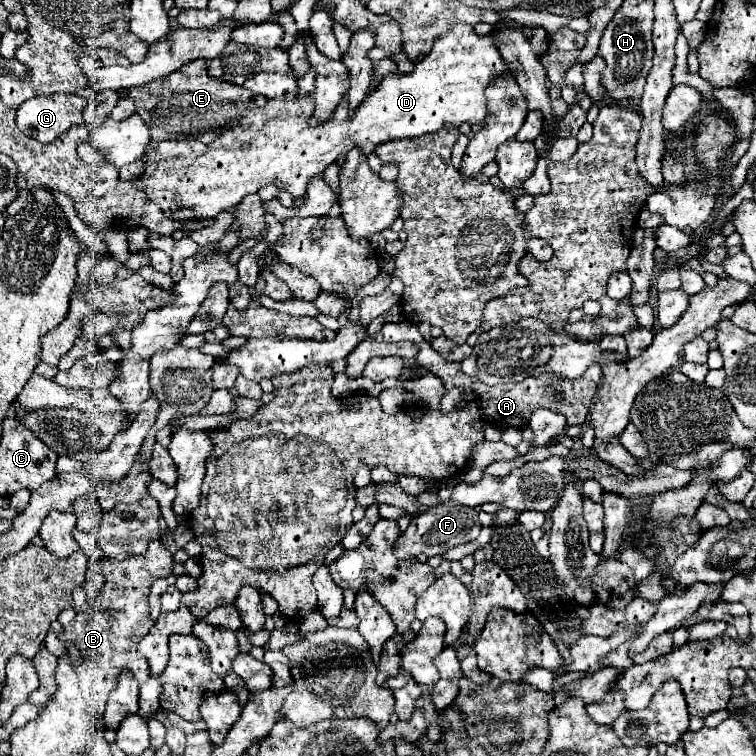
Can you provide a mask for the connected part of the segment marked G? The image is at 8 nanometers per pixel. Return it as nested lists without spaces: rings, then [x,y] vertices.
[[[77,94],[31,98],[17,110],[17,128],[39,142],[53,142],[67,128],[83,122],[85,104],[87,102]]]

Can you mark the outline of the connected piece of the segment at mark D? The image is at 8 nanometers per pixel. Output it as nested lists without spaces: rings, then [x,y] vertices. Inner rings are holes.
[[[457,24],[433,44],[433,50],[415,64],[415,70],[405,76],[389,74],[381,80],[381,84],[369,92],[365,102],[355,110],[355,116],[349,118],[349,108],[343,96],[337,106],[333,118],[327,124],[317,128],[309,128],[307,122],[313,116],[313,98],[293,98],[293,100],[269,100],[263,108],[249,108],[237,120],[235,128],[225,130],[211,144],[203,144],[199,140],[167,140],[167,142],[151,142],[145,150],[143,172],[133,176],[133,184],[137,190],[145,192],[151,202],[161,206],[167,218],[171,220],[205,220],[215,218],[219,212],[235,208],[247,194],[255,194],[259,188],[267,184],[281,182],[281,190],[289,192],[293,198],[303,198],[307,192],[307,184],[313,176],[323,174],[329,164],[333,164],[339,156],[347,154],[351,148],[361,148],[365,156],[369,156],[375,146],[397,140],[397,138],[417,138],[423,134],[437,132],[445,124],[459,126],[463,122],[481,124],[489,116],[485,88],[507,72],[507,64],[501,58],[495,38],[491,34],[479,36],[471,24]]]

